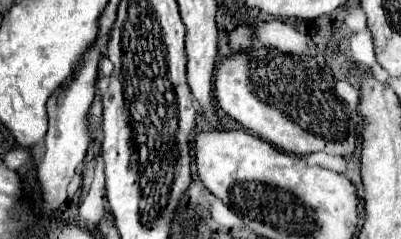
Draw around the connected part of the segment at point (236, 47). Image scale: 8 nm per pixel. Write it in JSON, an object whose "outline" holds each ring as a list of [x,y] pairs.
{"outline":[[[238,25],[238,27],[230,33],[230,47],[232,47],[232,51],[242,51],[242,49],[250,47],[250,43],[252,43],[252,33],[250,33],[246,27]]]}

